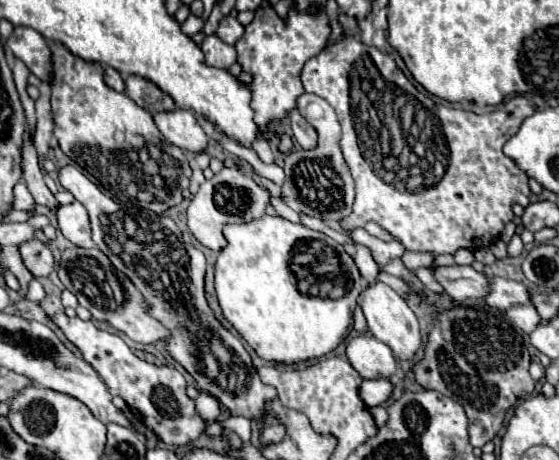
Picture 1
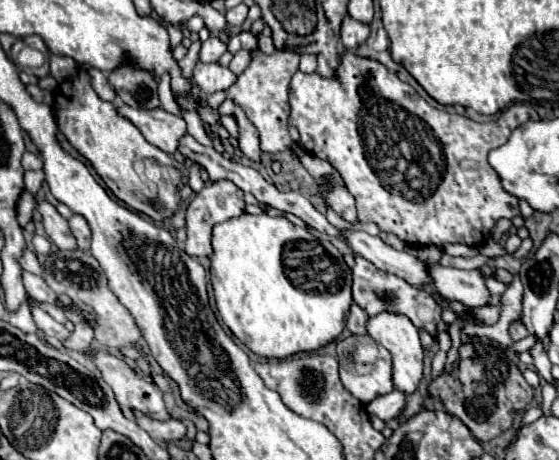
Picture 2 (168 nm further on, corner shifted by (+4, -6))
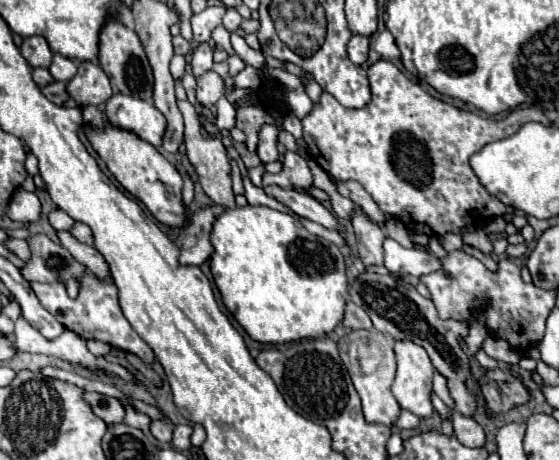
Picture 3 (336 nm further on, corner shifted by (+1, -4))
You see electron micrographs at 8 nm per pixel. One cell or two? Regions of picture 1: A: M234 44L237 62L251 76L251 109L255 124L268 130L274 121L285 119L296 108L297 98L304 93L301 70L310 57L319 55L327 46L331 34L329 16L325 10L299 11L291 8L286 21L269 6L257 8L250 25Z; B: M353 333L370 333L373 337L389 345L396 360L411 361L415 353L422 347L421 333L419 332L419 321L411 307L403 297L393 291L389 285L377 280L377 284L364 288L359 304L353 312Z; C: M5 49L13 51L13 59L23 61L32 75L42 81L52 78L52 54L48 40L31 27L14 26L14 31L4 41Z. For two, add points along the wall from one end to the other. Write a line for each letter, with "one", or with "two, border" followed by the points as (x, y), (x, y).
A: one
B: two, border (359, 303), (365, 318), (369, 332)
C: one

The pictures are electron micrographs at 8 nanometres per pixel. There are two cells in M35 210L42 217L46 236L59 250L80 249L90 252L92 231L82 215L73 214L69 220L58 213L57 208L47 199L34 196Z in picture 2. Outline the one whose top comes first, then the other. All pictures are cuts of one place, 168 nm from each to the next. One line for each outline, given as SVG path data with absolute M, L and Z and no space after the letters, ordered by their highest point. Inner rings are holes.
M34 196L35 210L38 211L42 217L40 223L45 227L46 236L56 245L59 250L73 250L78 249L77 244L71 231L69 230L68 220L58 213L57 208L47 199Z
M73 214L68 220L69 230L73 235L77 248L81 251L90 252L90 239L92 231L82 215Z

